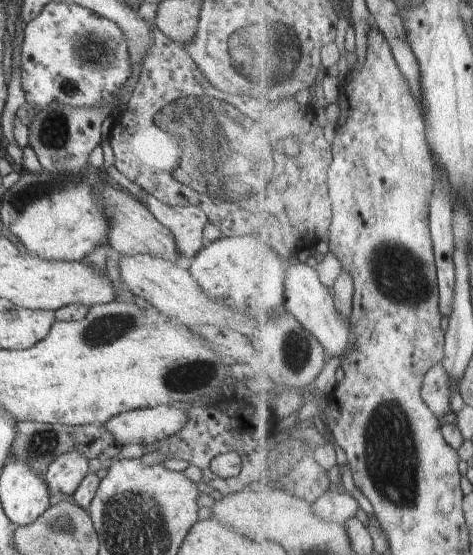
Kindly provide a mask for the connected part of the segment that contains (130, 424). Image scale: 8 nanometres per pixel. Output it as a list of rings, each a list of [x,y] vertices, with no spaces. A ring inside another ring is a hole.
[[[157,405],[115,415],[103,425],[111,437],[124,445],[148,445],[165,440],[183,429],[187,411],[171,405]]]

